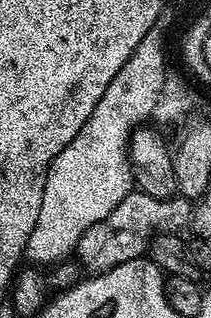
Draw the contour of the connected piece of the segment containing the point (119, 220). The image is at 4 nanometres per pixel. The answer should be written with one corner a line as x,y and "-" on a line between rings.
132,189
125,195
124,200
108,213
108,217
85,231
75,247
75,254
89,274
102,274
116,265
135,262
149,250
151,240
158,234
178,231
182,229
180,227
187,228
192,211
193,202
182,196
160,199

